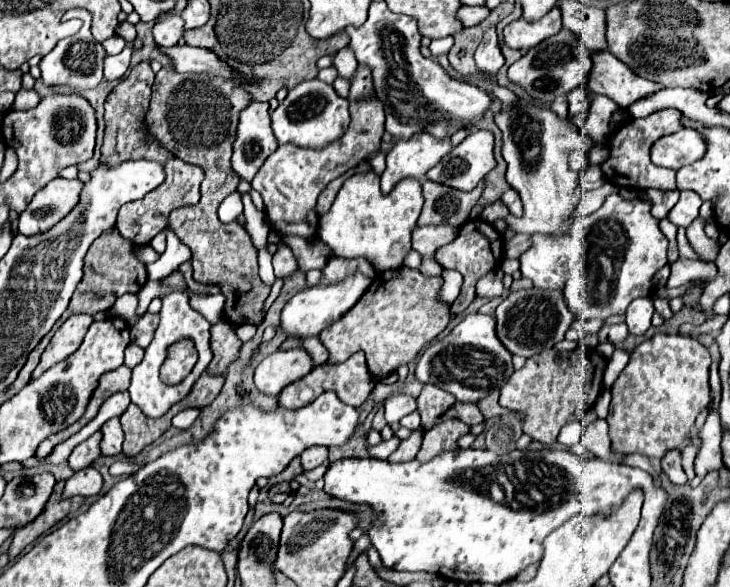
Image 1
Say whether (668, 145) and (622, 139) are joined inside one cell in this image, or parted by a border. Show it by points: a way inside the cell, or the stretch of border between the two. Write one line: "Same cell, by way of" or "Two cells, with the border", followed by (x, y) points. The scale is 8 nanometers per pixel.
Two cells, with the border (676, 171), (657, 166), (651, 160), (650, 151), (653, 144), (659, 138), (667, 134), (673, 134), (673, 132), (678, 132), (684, 129), (684, 127)

